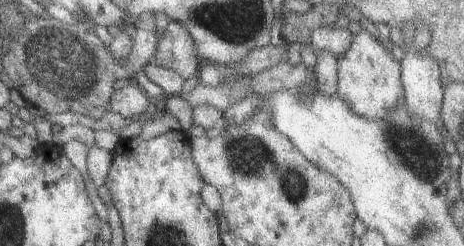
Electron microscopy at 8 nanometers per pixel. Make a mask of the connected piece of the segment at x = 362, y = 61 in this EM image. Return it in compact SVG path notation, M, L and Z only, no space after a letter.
M365 29L351 35L351 45L337 59L337 95L347 101L351 113L373 121L381 121L403 99L399 61Z

